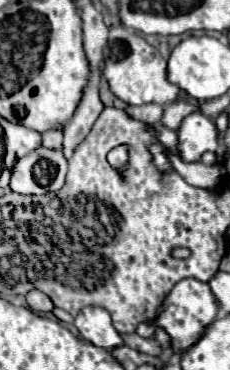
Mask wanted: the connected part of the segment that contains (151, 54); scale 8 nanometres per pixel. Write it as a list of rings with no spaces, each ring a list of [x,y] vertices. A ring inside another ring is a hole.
[[[113,26],[109,30],[109,54],[105,56],[105,78],[109,80],[111,92],[121,98],[127,104],[171,104],[177,100],[181,88],[173,86],[167,82],[167,62],[159,54],[157,48],[145,42],[145,38],[137,36],[135,32],[123,28],[123,26]]]

